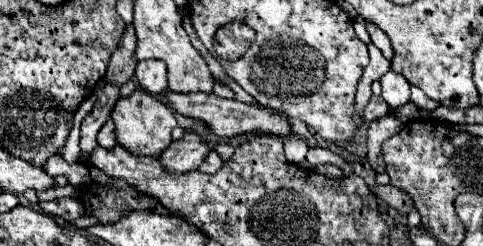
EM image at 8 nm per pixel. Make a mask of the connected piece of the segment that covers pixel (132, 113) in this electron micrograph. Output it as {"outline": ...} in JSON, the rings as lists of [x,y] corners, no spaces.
{"outline":[[[136,90],[128,98],[120,98],[112,110],[112,120],[116,122],[118,144],[128,148],[132,154],[142,156],[160,156],[160,152],[172,142],[172,130],[176,128],[174,112],[144,90]]]}

